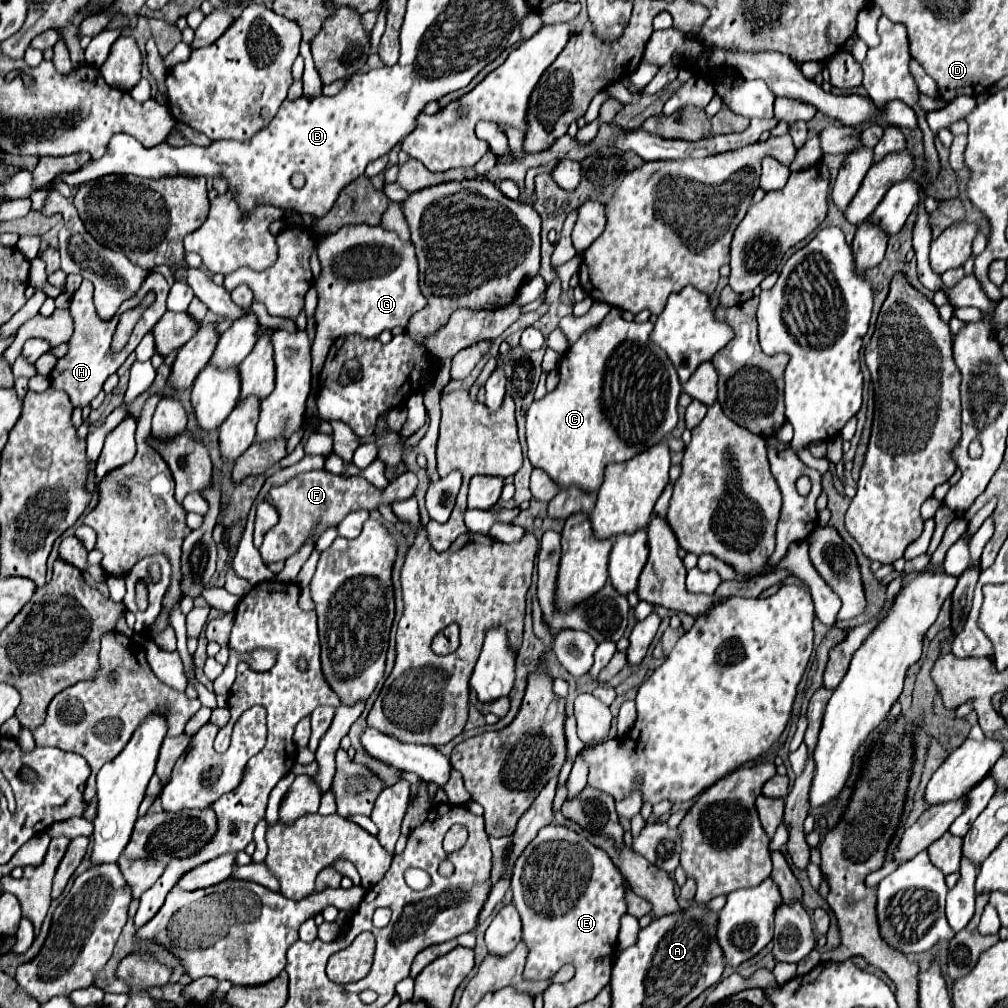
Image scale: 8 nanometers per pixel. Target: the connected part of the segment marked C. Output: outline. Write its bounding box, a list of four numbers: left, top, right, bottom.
[526,307,682,493]

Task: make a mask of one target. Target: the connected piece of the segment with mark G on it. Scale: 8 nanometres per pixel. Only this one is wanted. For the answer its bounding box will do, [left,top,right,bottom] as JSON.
[312,225,426,375]

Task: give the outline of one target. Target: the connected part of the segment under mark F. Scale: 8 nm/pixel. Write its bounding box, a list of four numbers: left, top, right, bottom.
[260,469,418,563]

